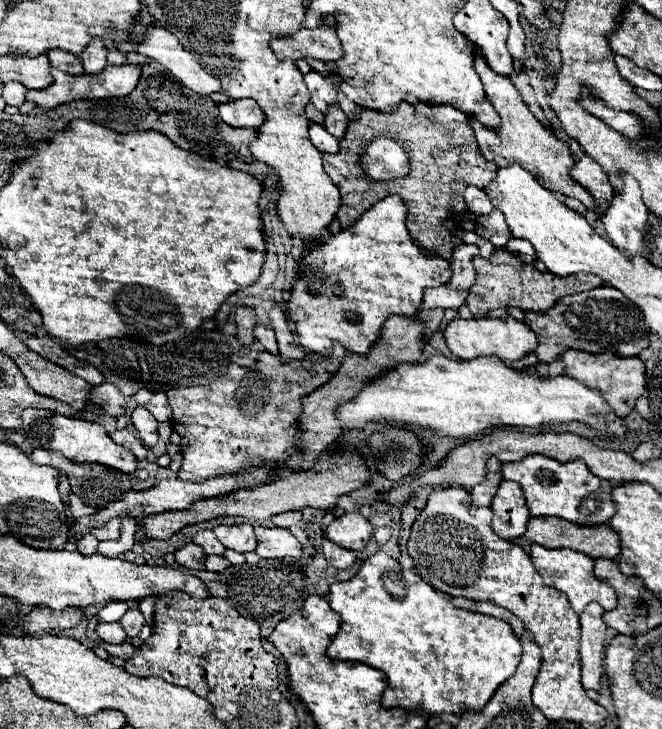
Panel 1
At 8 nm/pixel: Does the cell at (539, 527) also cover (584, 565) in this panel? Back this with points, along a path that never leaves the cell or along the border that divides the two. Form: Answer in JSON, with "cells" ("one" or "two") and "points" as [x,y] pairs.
{"cells":"two","points":[[528,552],[532,544],[541,544],[549,549],[577,550],[587,554],[595,561]]}

